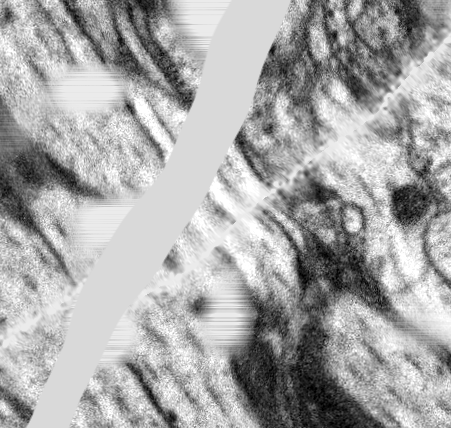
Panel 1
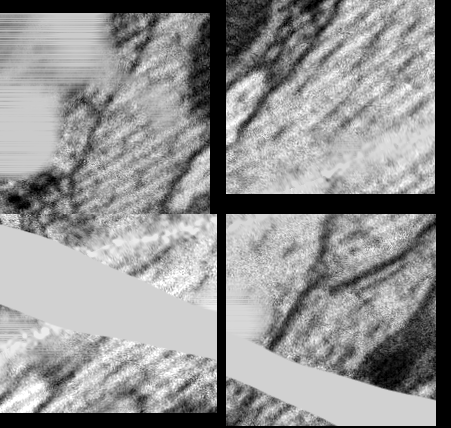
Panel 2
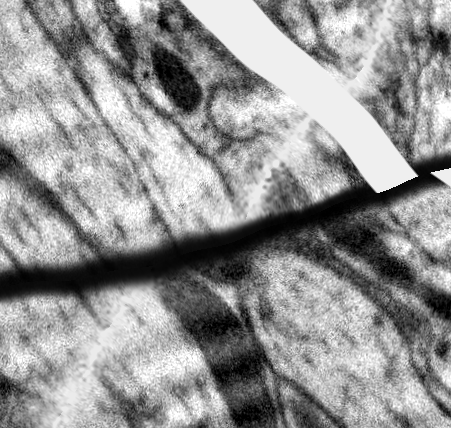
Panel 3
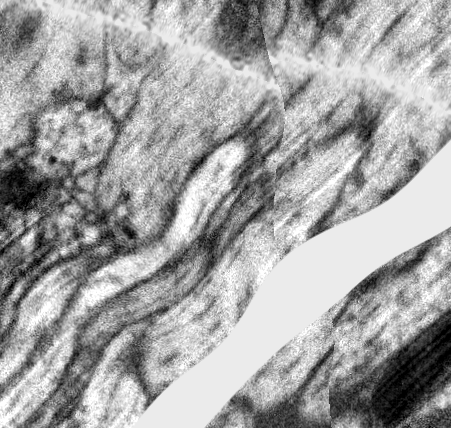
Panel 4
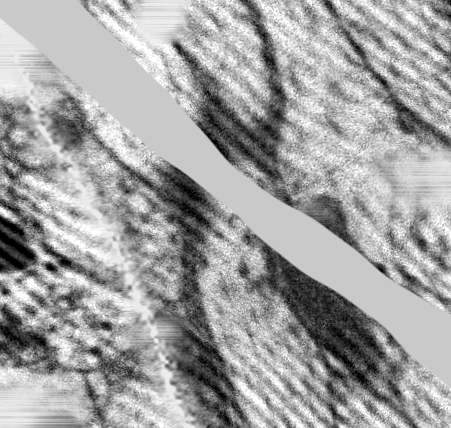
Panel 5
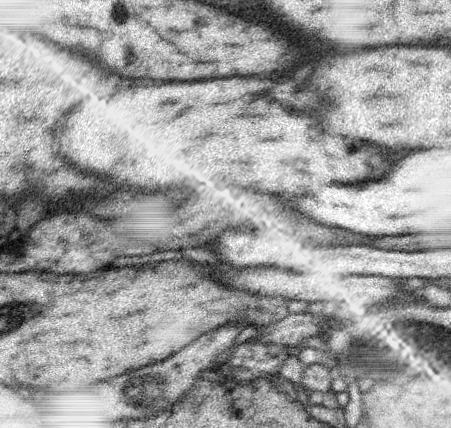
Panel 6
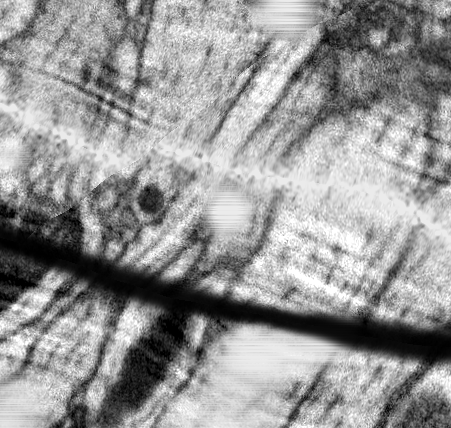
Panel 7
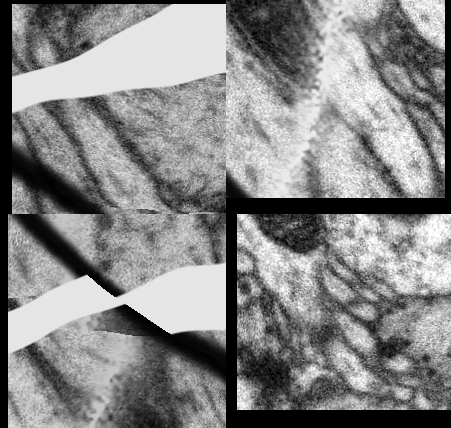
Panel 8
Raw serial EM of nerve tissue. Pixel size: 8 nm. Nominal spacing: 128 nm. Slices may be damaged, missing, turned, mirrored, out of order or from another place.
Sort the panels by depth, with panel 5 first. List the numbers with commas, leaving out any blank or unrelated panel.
5, 3, 1, 8, 7, 6, 4, 2

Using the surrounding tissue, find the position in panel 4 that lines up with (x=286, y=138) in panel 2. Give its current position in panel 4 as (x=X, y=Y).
(x=298, y=136)

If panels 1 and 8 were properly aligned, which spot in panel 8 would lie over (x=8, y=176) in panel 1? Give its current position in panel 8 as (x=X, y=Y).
(x=216, y=411)

